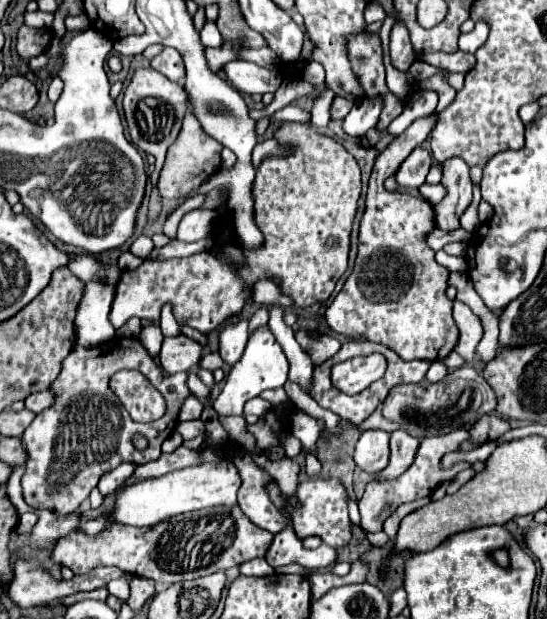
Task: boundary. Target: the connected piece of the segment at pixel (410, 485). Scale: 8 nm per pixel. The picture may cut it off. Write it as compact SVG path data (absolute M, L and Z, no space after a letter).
M457 429L457 431L451 431L449 435L433 435L429 439L423 439L421 445L419 445L419 451L417 451L417 457L413 461L413 465L401 475L397 477L395 481L385 481L385 483L377 483L377 481L371 481L365 489L365 495L359 499L359 511L361 511L361 529L365 533L375 533L375 531L381 531L383 529L383 521L403 503L409 503L409 501L415 501L415 499L423 499L423 497L429 497L431 491L443 483L445 479L451 479L455 477L459 471L471 467L469 463L461 461L457 465L453 465L451 469L441 469L439 467L439 461L445 453L449 451L456 451L462 442L469 440L469 433L465 429Z

